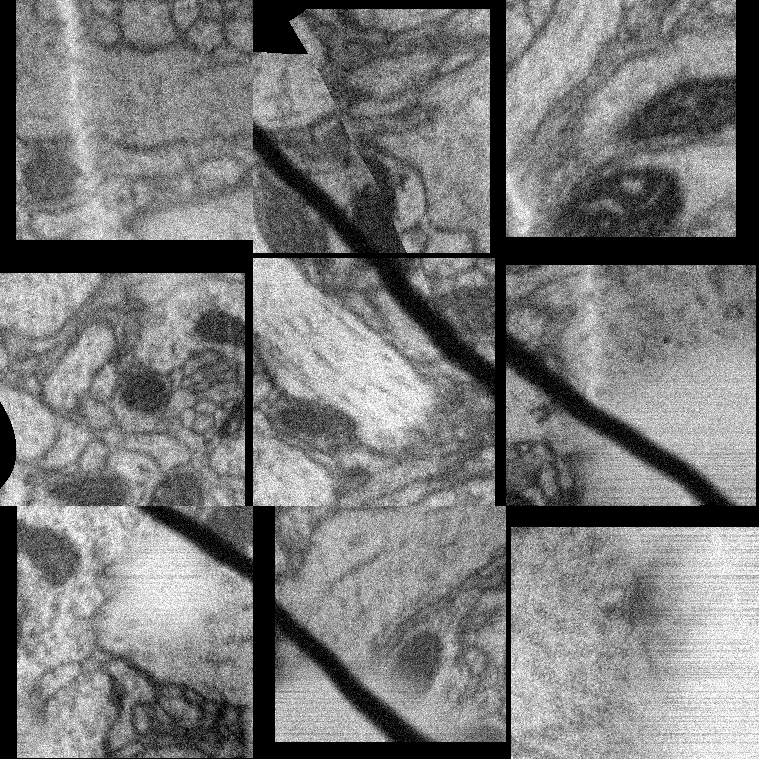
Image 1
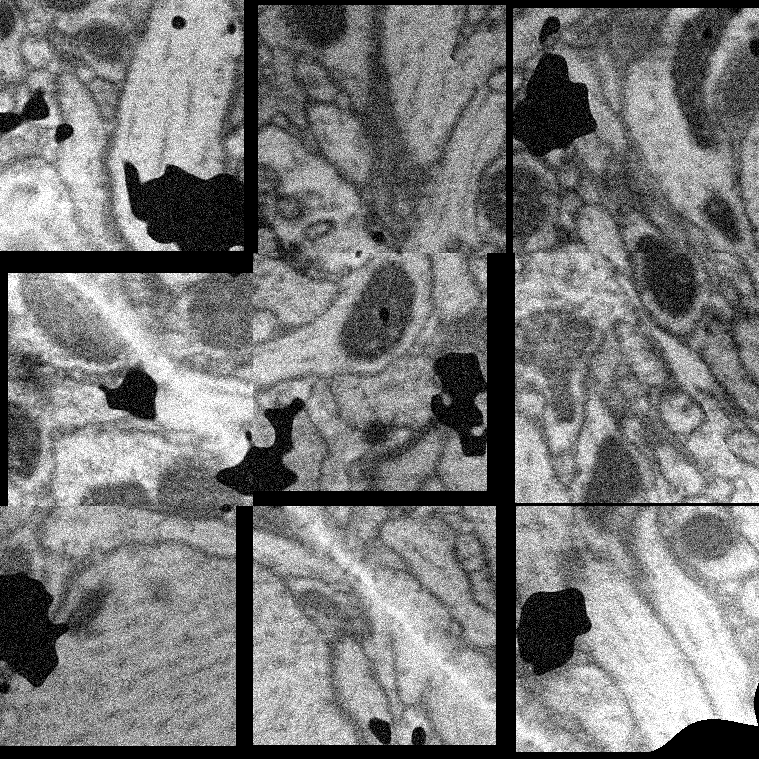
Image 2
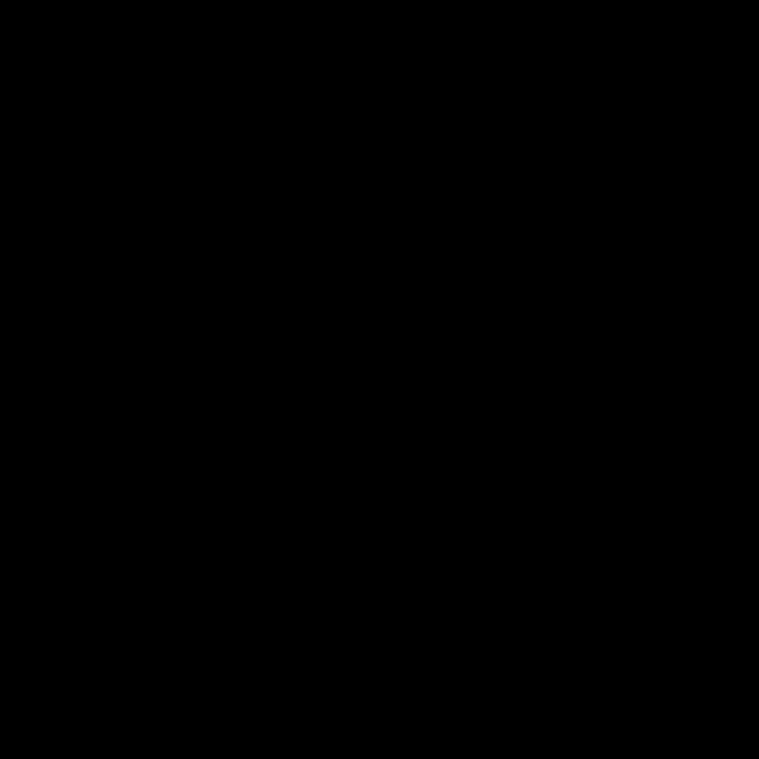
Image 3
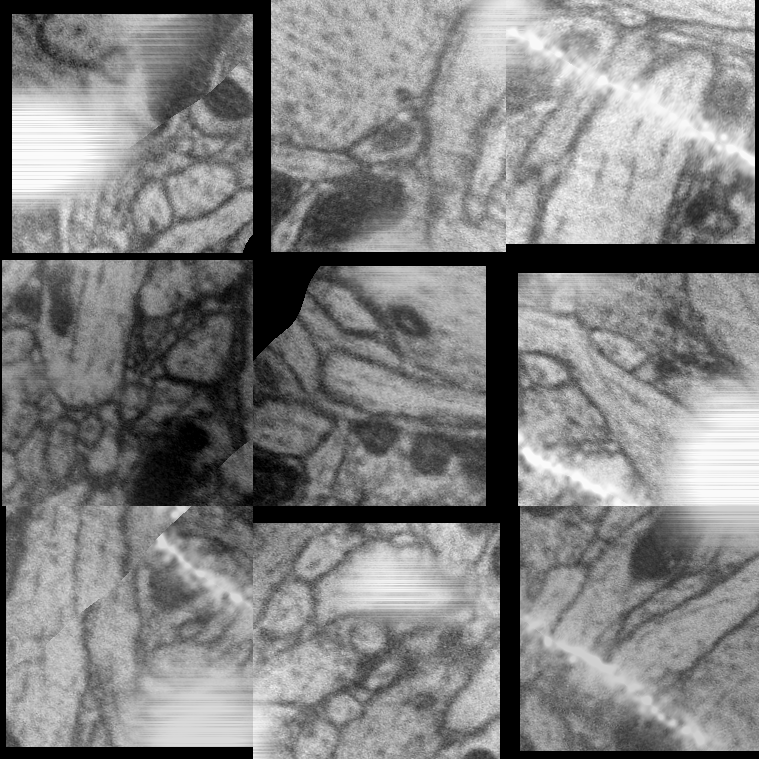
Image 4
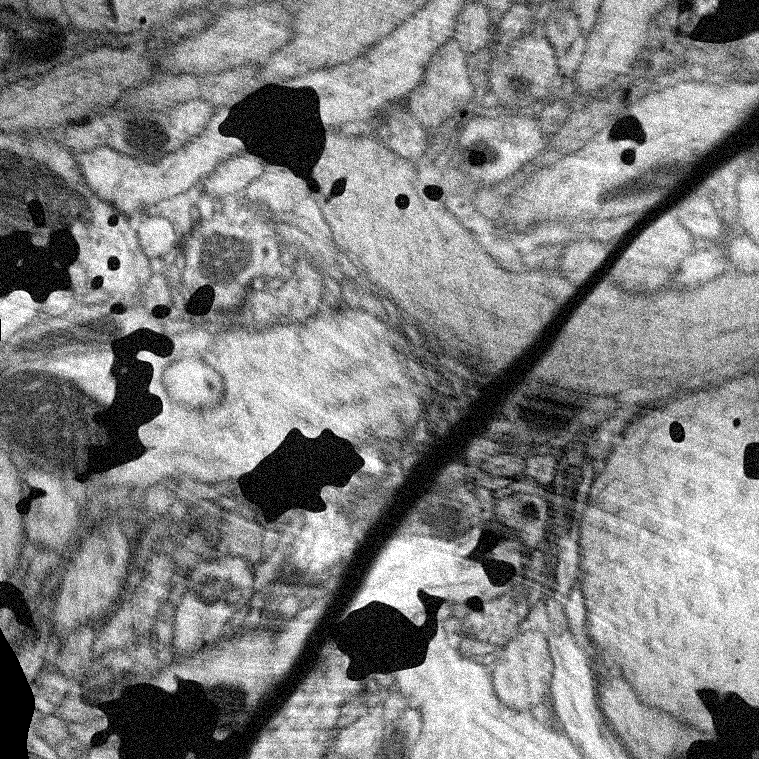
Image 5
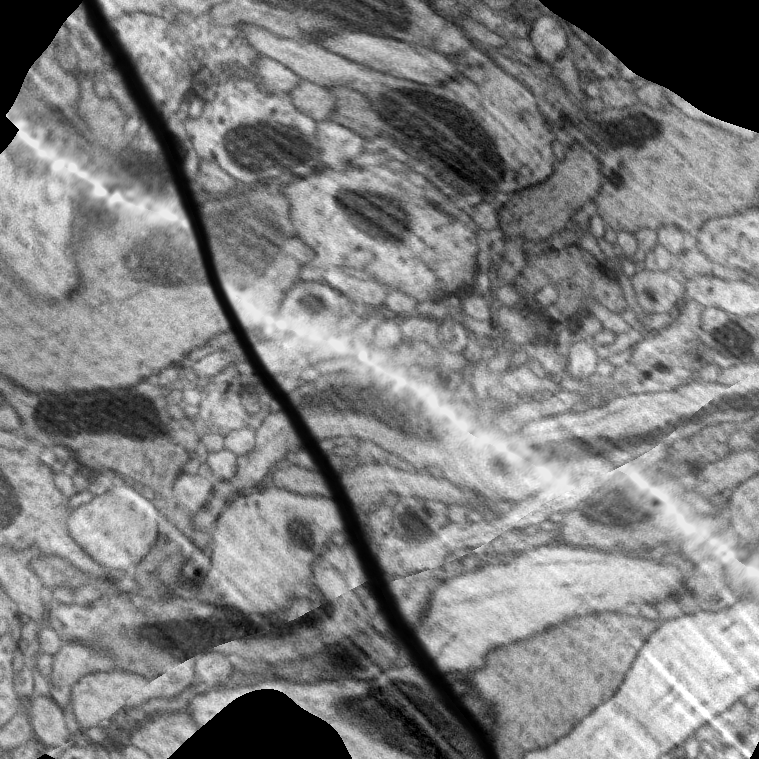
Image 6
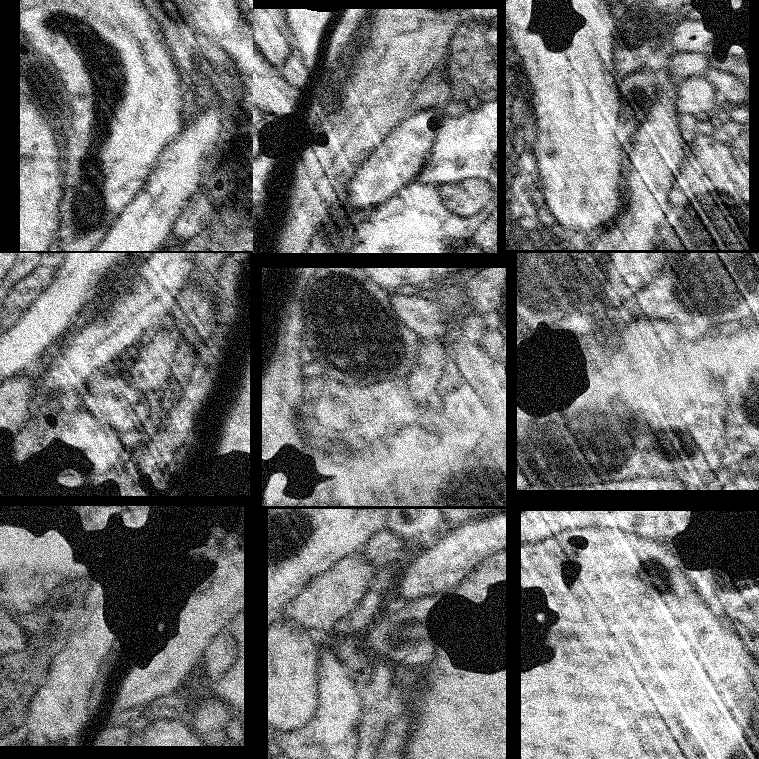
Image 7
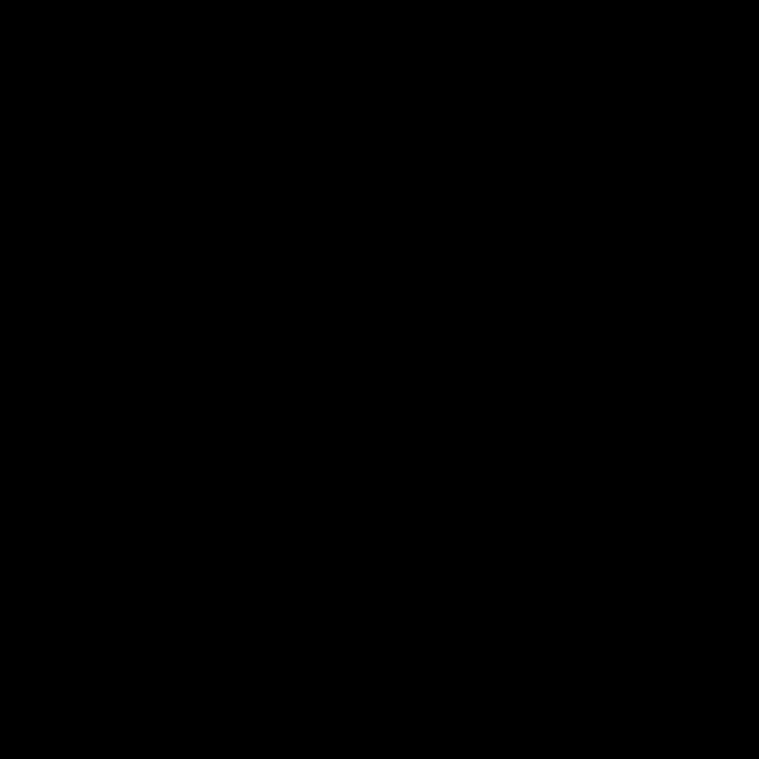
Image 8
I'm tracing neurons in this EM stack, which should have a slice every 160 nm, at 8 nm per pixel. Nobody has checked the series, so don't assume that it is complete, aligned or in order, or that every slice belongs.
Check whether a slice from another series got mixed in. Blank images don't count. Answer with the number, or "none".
6

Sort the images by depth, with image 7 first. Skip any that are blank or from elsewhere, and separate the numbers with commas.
7, 2, 4, 5, 1

